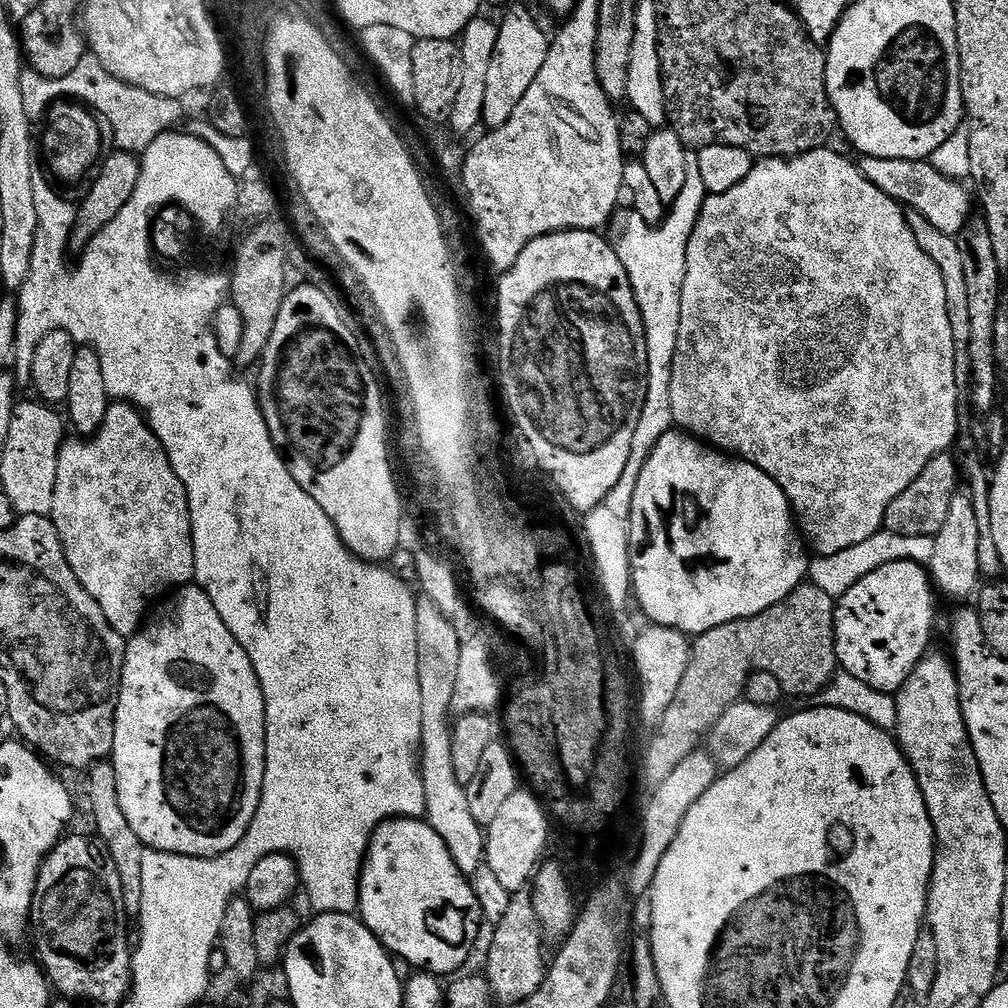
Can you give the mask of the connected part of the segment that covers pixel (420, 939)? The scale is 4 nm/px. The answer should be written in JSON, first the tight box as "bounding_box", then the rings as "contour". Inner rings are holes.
{"bounding_box":[358,818,484,978],"contour":[[[393,818],[377,826],[376,833],[372,835],[372,840],[368,844],[368,852],[364,856],[364,869],[360,871],[360,906],[358,916],[393,957],[399,958],[401,956],[406,963],[413,964],[416,967],[413,969],[423,970],[425,973],[437,978],[445,978],[444,976],[448,975],[448,977],[451,977],[453,974],[461,971],[459,968],[467,962],[468,955],[471,954],[472,947],[475,946],[480,934],[480,924],[483,925],[484,922],[476,891],[472,889],[471,883],[456,869],[456,864],[452,861],[452,855],[448,852],[447,846],[440,841],[440,835],[420,818]]]}

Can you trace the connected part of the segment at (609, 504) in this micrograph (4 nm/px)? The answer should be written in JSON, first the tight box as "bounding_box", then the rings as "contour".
{"bounding_box":[601,170,705,524],"contour":[[[695,170],[689,171],[682,192],[667,209],[664,219],[655,226],[643,222],[630,225],[625,230],[620,244],[615,245],[616,253],[620,256],[620,262],[628,275],[634,298],[638,302],[638,310],[644,323],[644,345],[648,359],[644,409],[638,418],[638,426],[634,429],[634,442],[630,445],[630,458],[633,463],[628,464],[626,470],[622,470],[618,486],[614,486],[610,494],[606,494],[601,505],[608,516],[623,524],[628,523],[632,513],[634,490],[638,487],[638,474],[642,474],[642,466],[646,466],[654,446],[658,446],[660,439],[674,428],[670,410],[670,374],[674,350],[678,346],[678,318],[682,310],[680,299],[682,282],[686,278],[686,250],[705,199],[702,178]]]}

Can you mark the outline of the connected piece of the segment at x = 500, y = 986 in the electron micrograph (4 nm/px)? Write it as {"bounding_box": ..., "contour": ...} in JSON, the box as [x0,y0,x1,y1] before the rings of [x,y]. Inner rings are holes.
{"bounding_box":[486,890,546,1006],"contour":[[[521,890],[512,896],[510,906],[506,906],[506,914],[502,914],[502,918],[491,931],[492,941],[488,944],[488,972],[486,971],[488,986],[499,1003],[501,1000],[504,1004],[519,1006],[543,986],[546,975],[546,937],[540,928],[534,902],[527,891]]]}

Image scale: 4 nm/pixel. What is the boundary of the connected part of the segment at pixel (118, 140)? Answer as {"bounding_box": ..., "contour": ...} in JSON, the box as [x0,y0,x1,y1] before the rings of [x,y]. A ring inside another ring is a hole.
{"bounding_box":[22,54,186,154],"contour":[[[85,54],[82,62],[78,62],[78,66],[74,66],[66,78],[45,80],[37,72],[25,70],[22,74],[22,102],[32,122],[38,121],[40,115],[41,119],[57,102],[79,102],[103,121],[110,133],[111,143],[113,140],[119,151],[131,154],[143,154],[150,142],[154,142],[164,132],[179,129],[186,116],[180,100],[150,94],[114,78],[106,66],[102,66],[102,62],[98,62],[98,58],[91,54]]]}

